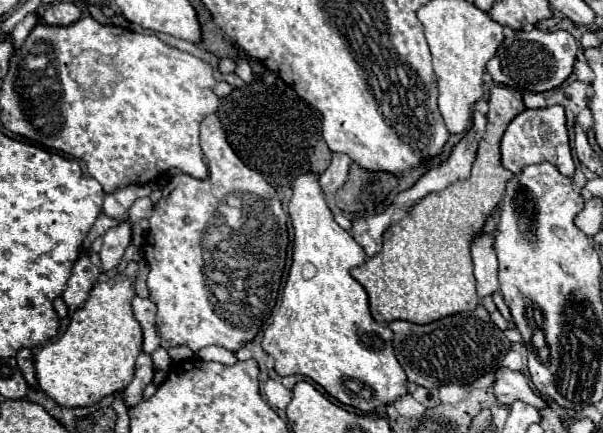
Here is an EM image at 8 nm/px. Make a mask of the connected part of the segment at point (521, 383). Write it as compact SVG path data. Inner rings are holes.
M499 367L495 371L495 383L493 383L493 395L497 399L501 399L503 403L511 405L513 401L521 399L537 409L545 407L545 401L541 397L537 397L531 387L529 387L529 379L519 373L519 371L511 371L505 367Z

